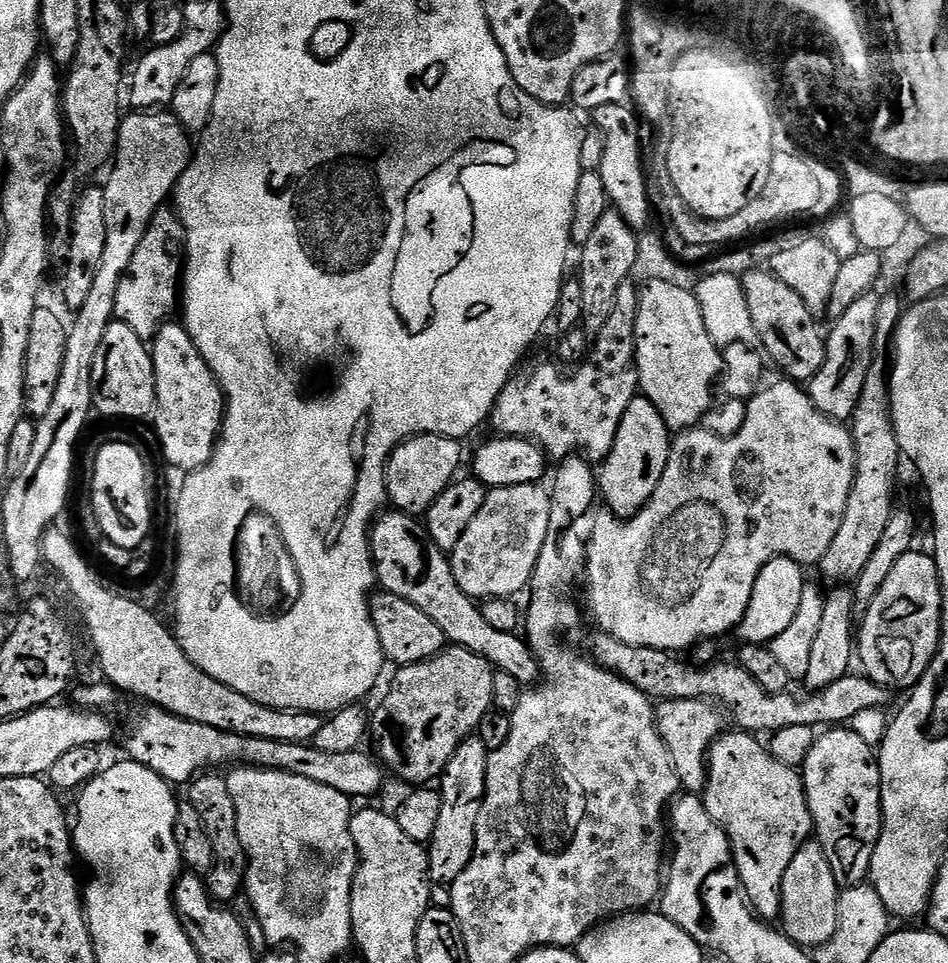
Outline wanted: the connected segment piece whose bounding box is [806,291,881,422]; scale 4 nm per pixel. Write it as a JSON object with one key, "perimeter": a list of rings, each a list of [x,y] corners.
{"perimeter":[[[875,291],[867,292],[846,314],[835,317],[836,324],[826,332],[826,362],[814,379],[807,381],[806,391],[814,406],[832,420],[851,421],[856,413],[858,398],[862,398],[862,386],[874,367],[872,355],[878,351],[876,343],[876,323],[881,297]]]}

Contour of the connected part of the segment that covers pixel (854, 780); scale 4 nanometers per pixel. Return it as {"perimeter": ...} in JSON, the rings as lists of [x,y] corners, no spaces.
{"perimeter":[[[836,726],[825,732],[825,736],[817,735],[802,769],[814,832],[828,851],[837,881],[848,886],[862,884],[869,879],[882,827],[880,761],[873,748],[862,742],[851,727]]]}

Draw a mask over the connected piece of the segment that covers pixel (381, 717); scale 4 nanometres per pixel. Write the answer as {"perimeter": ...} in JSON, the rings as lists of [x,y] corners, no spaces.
{"perimeter":[[[448,646],[434,658],[417,664],[406,664],[397,667],[395,671],[396,677],[393,678],[380,709],[371,717],[370,736],[371,739],[376,739],[375,751],[380,763],[391,775],[393,772],[398,779],[412,784],[408,786],[424,786],[432,782],[432,779],[435,781],[443,777],[445,766],[450,758],[454,758],[461,742],[469,739],[479,729],[487,712],[493,711],[494,669],[486,662],[486,658],[465,648]]]}

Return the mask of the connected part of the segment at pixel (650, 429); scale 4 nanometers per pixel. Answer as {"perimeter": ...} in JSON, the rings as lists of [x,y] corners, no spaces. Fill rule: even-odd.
{"perimeter":[[[637,394],[626,406],[626,414],[622,418],[622,426],[618,426],[618,438],[610,450],[610,454],[598,468],[598,492],[606,503],[607,511],[622,520],[637,516],[646,502],[658,490],[658,482],[662,482],[662,474],[668,465],[672,453],[673,433],[666,426],[662,414],[643,394]]]}

